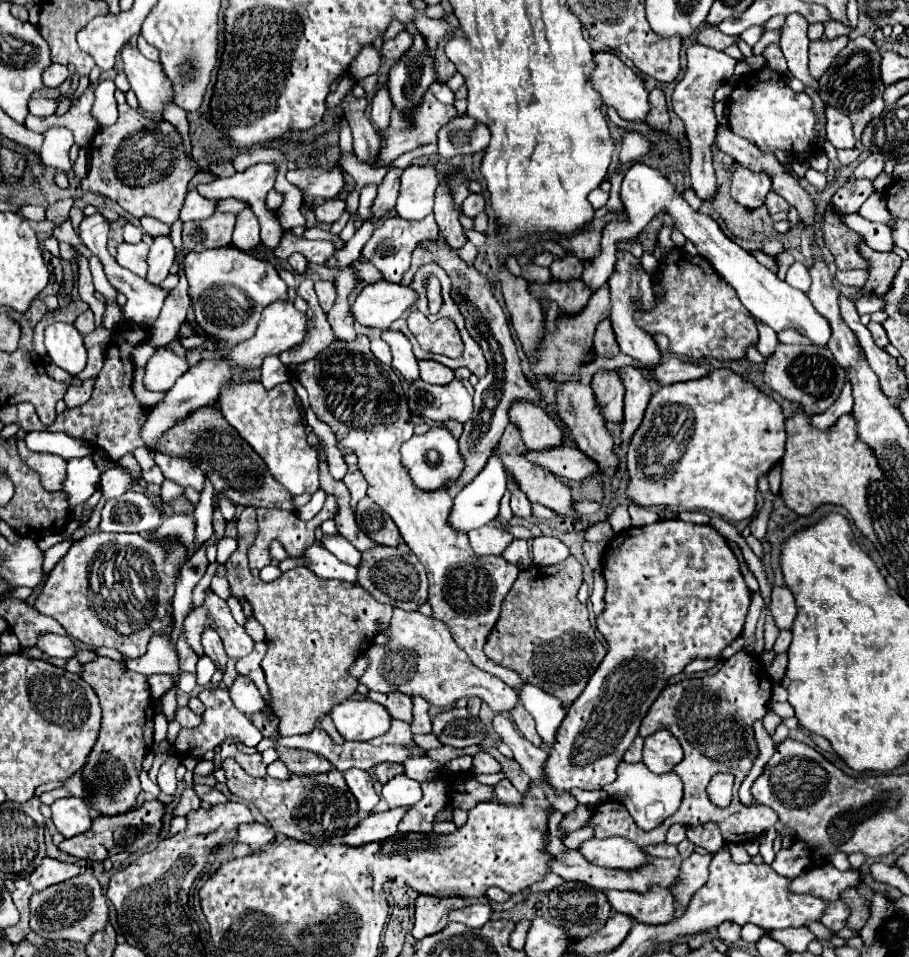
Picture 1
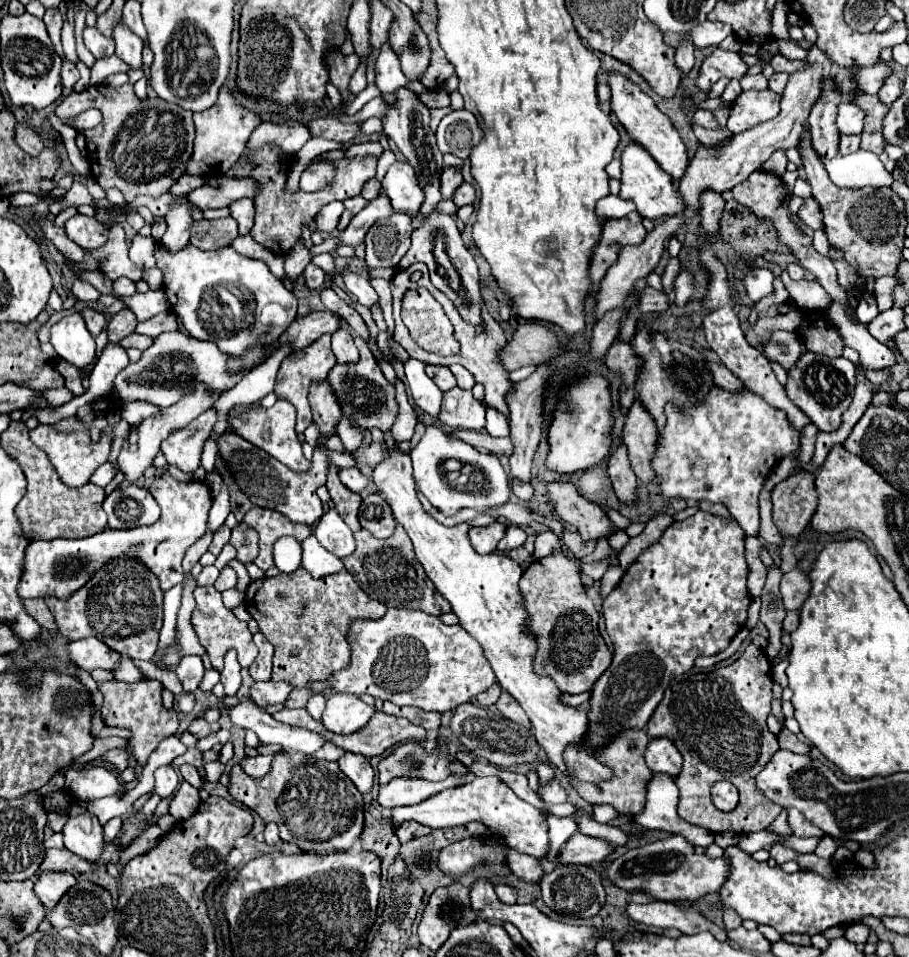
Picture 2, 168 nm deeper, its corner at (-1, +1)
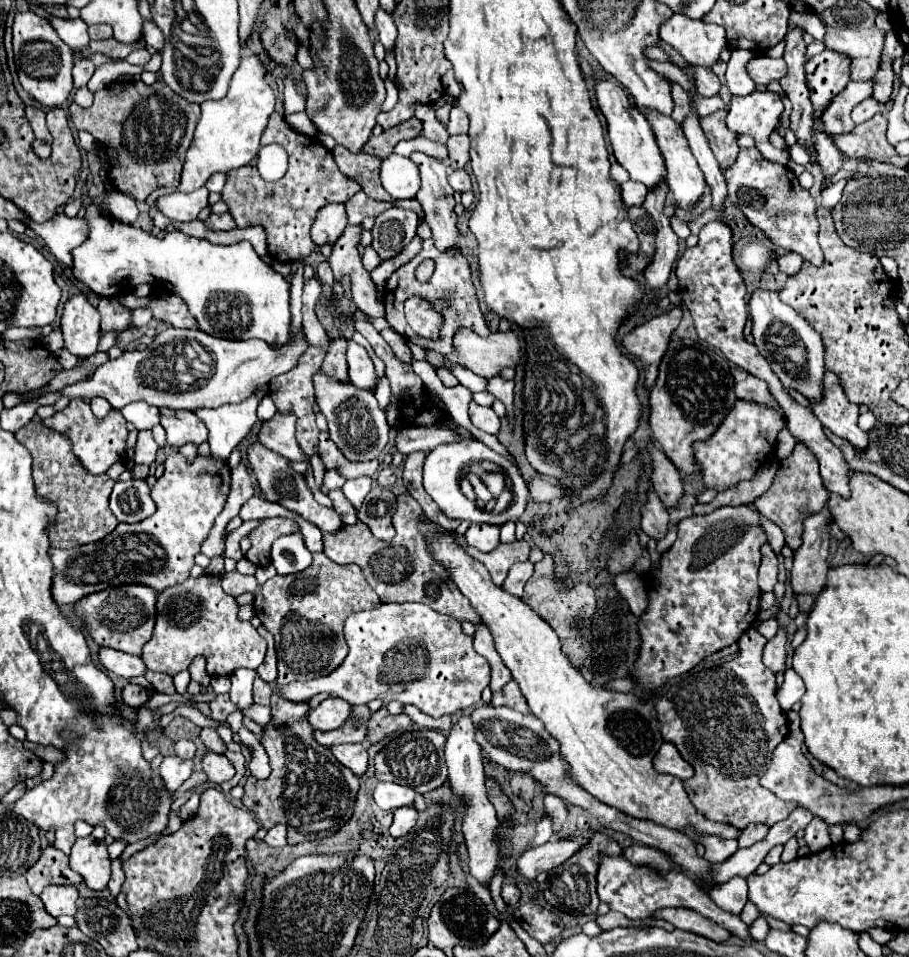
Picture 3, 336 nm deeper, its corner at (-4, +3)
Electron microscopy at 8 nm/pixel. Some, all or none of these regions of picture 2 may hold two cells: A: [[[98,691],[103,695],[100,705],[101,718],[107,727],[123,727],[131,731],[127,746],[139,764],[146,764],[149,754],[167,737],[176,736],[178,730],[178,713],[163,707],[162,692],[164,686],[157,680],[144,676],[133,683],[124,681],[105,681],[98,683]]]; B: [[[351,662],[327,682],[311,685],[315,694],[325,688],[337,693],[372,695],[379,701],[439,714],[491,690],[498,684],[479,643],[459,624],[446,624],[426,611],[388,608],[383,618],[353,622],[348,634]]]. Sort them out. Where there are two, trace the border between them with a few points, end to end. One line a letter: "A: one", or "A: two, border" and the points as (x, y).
A: one
B: one

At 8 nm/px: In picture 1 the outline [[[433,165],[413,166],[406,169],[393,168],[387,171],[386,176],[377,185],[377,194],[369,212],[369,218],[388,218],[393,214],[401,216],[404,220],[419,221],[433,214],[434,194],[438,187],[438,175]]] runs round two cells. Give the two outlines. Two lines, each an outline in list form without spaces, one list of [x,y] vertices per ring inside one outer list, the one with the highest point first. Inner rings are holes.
[[[410,165],[402,171],[395,214],[404,220],[419,221],[433,214],[438,175],[433,165]]]
[[[391,166],[382,182],[377,185],[377,194],[372,203],[369,218],[382,221],[382,219],[395,214],[395,204],[399,193],[399,181],[402,171],[402,168],[393,168]]]

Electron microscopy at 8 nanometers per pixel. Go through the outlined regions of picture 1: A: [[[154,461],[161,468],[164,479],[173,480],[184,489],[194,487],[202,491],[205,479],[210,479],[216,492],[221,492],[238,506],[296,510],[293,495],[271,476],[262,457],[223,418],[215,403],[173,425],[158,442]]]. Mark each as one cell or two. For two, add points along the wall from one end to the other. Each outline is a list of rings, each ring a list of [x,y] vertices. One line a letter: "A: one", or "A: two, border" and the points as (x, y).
A: two, border (155, 451), (163, 451), (170, 455), (187, 458), (195, 463), (207, 478)

